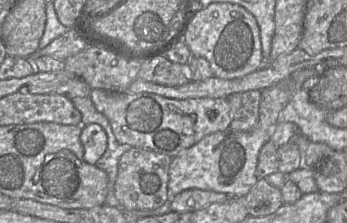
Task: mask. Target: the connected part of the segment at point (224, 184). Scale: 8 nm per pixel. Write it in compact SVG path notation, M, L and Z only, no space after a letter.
M285 79L262 91L259 107L259 123L250 132L227 130L202 138L198 143L172 158L169 167L168 200L188 189L200 189L224 193L230 198L243 198L256 185L258 157L262 147L270 141L281 113L296 93L296 83Z

